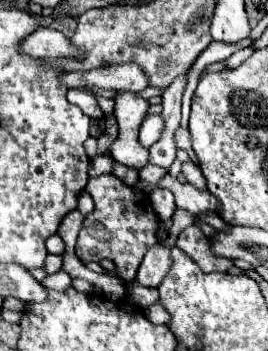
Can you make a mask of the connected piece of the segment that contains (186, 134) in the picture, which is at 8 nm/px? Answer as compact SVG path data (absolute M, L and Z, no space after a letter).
M179 126L179 128L175 133L174 140L175 140L177 149L185 150L189 154L191 160L194 163L197 163L197 158L191 147L191 135L190 135L189 129Z

